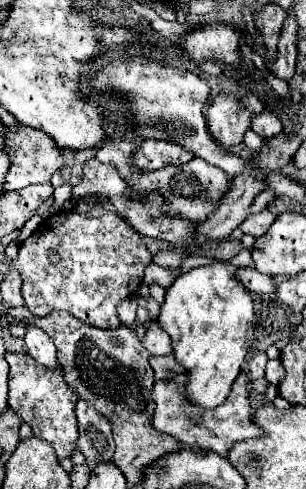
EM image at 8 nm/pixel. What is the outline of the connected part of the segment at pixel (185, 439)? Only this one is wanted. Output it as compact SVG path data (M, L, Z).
M241 372L237 380L233 382L231 394L227 400L217 406L217 408L199 408L193 402L187 400L187 374L173 376L171 380L159 380L153 386L151 398L155 402L155 414L153 414L153 426L159 432L173 434L177 440L181 440L185 446L199 446L213 450L221 456L227 456L229 450L233 448L235 442L247 440L247 438L257 438L263 434L261 428L251 420L251 404L249 404L249 390L247 390L247 376Z

